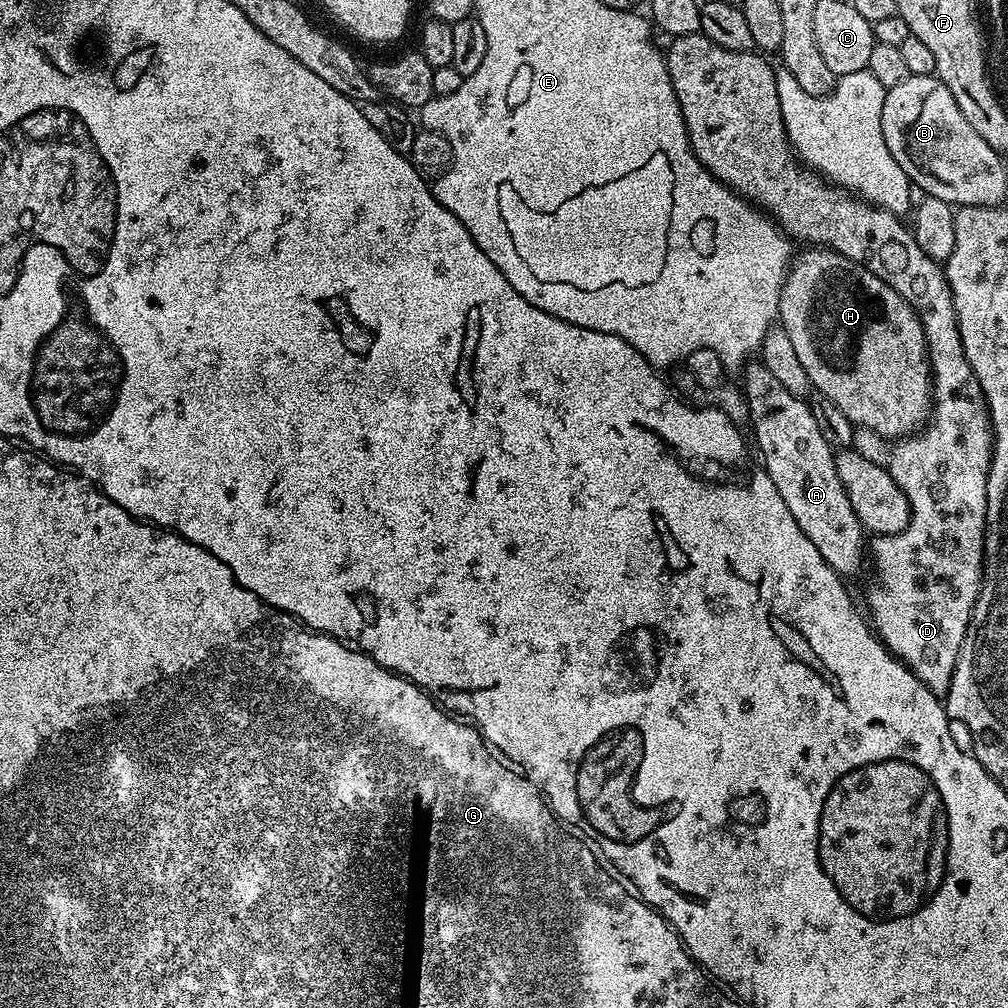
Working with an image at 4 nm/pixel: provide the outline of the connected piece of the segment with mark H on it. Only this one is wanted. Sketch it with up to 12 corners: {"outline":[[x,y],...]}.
{"outline":[[793,259],[778,324],[811,387],[885,438],[932,410],[920,315],[864,265]]}

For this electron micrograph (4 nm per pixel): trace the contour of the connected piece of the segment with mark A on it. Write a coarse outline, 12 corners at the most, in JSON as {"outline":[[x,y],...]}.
{"outline":[[743,369],[762,467],[842,578],[866,530],[807,399]]}

